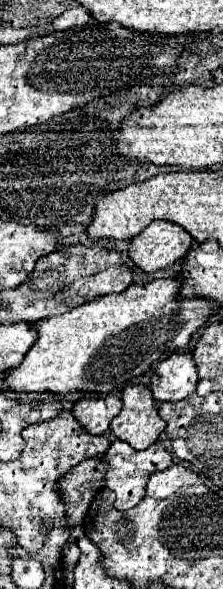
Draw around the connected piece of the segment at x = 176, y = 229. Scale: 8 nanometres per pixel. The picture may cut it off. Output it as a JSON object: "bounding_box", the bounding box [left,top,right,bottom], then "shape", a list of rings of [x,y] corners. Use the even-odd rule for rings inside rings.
{"bounding_box":[129,221,193,273],"shape":[[[153,221],[129,243],[131,261],[145,273],[171,267],[187,255],[193,237],[179,225],[169,221]]]}

